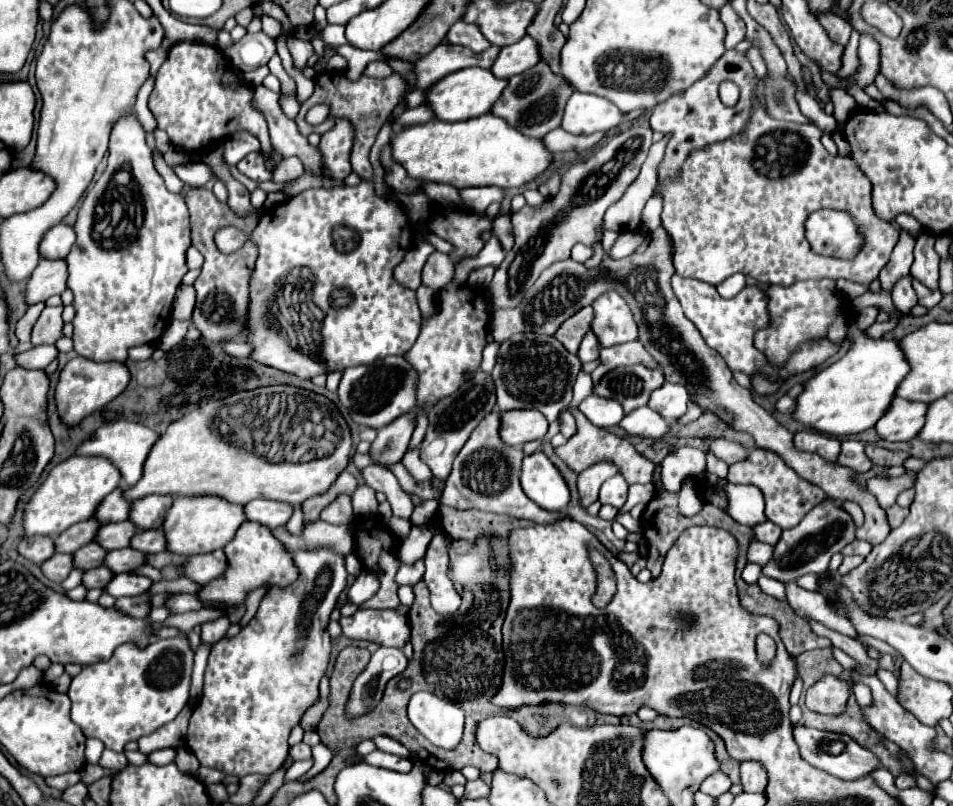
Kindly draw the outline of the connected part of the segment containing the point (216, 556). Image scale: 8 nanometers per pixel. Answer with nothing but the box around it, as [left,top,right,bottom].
[183,549,229,583]

